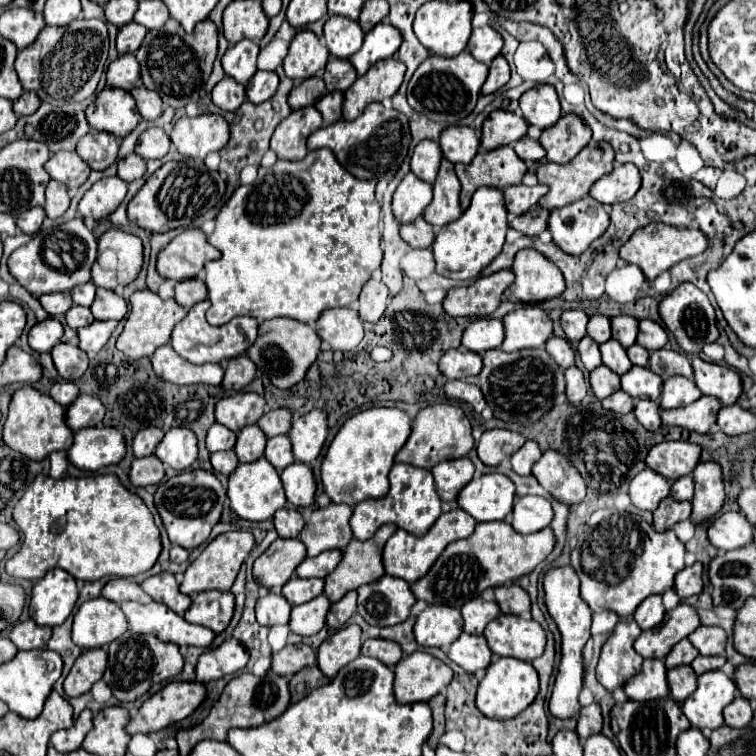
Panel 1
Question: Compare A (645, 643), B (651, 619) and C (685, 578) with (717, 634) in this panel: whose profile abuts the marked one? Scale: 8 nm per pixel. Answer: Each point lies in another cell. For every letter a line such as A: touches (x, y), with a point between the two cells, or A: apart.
A: touches (693, 631)
B: apart
C: apart

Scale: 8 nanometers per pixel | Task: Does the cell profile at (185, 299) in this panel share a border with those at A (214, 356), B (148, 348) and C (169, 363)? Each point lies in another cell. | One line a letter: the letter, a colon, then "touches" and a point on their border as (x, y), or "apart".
A: touches (197, 302)
B: touches (179, 304)
C: apart

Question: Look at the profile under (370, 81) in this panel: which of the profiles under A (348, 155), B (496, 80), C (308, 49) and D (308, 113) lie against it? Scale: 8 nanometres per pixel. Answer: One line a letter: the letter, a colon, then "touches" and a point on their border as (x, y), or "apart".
A: touches (362, 110)
B: apart
C: apart
D: apart

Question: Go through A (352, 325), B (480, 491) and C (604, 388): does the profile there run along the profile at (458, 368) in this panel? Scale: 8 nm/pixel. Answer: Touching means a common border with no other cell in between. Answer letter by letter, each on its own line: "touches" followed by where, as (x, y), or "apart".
A: apart
B: apart
C: apart

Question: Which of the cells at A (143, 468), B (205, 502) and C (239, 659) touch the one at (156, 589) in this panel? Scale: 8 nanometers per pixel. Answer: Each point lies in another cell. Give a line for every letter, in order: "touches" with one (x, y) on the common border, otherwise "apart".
A: apart
B: apart
C: apart

